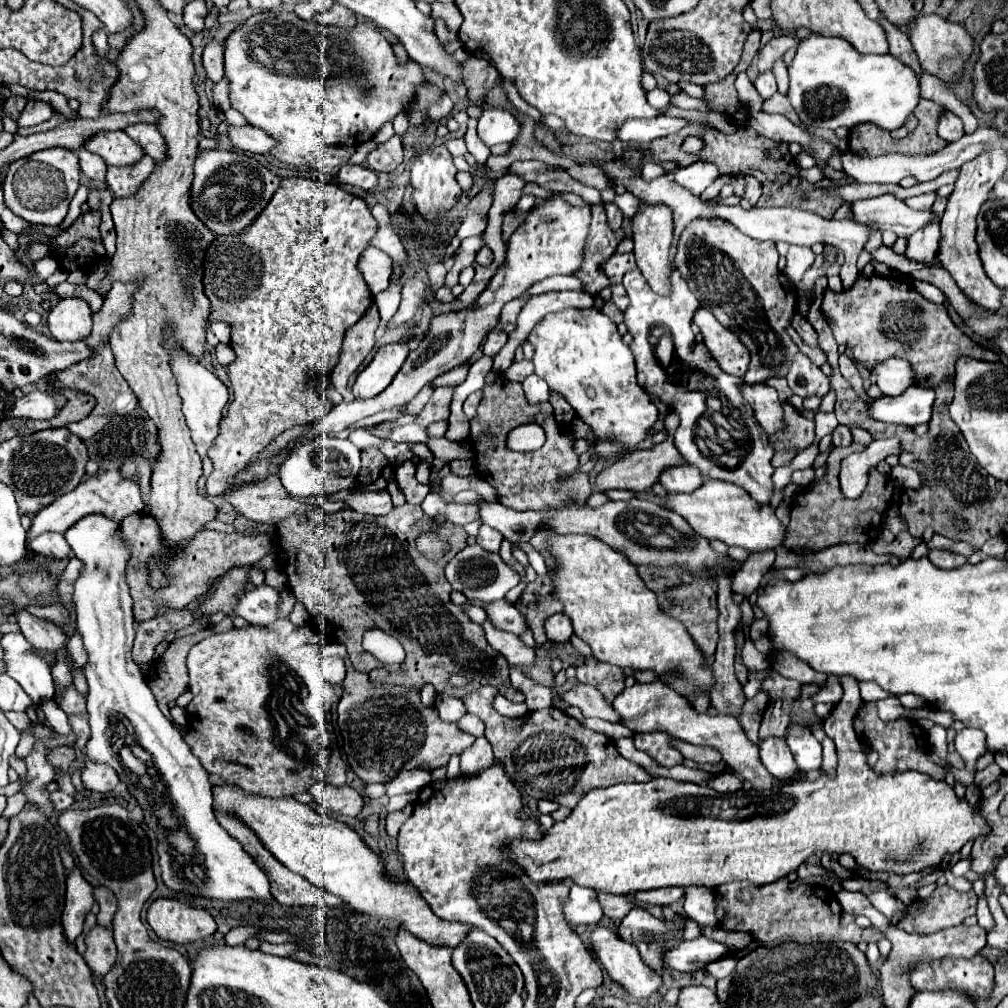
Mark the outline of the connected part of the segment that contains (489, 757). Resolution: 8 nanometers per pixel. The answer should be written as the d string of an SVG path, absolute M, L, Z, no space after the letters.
M476 738L470 750L466 750L460 756L460 766L464 776L474 776L480 774L482 770L490 768L494 764L494 754L490 748L490 742L486 738Z

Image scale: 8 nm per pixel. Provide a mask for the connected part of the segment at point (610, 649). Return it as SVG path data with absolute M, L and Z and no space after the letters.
M554 534L550 552L560 562L560 568L550 572L554 596L564 604L564 614L570 616L574 634L592 648L598 660L618 668L654 670L664 684L684 698L710 694L714 672L708 670L706 656L684 624L662 612L654 592L646 588L636 566L622 552L584 534Z

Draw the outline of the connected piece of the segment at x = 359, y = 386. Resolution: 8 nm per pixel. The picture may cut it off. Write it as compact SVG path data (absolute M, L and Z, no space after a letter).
M386 344L378 348L374 354L374 360L358 374L356 384L352 388L356 398L372 398L378 396L382 390L388 388L392 378L402 368L406 356L408 356L406 344Z

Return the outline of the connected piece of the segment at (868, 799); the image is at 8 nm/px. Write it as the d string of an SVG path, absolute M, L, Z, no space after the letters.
M842 676L842 688L844 688L844 696L842 702L824 718L824 732L828 734L828 738L834 740L836 748L838 748L838 776L828 778L828 776L820 776L814 782L806 782L806 780L794 780L794 782L786 782L780 784L780 788L770 794L768 790L764 792L756 792L756 790L738 790L734 794L720 794L714 792L712 788L708 788L706 784L692 784L692 782L678 782L678 780L670 780L670 778L654 778L646 784L614 784L610 788L594 788L594 792L588 792L578 804L576 808L570 812L570 816L566 816L560 822L554 822L554 826L550 830L544 832L542 840L534 842L534 840L526 840L526 838L514 838L508 840L510 848L506 858L510 862L514 862L518 868L522 868L534 882L564 882L564 880L572 880L574 884L580 886L588 886L594 888L598 892L608 892L608 894L630 894L636 890L656 890L656 888L666 888L666 886L708 886L708 888L716 888L720 884L728 884L732 880L750 880L754 884L768 884L774 882L782 876L788 876L792 870L796 870L800 866L800 862L804 862L808 856L812 856L816 850L822 852L830 852L830 854L852 854L854 860L858 862L858 866L870 870L870 872L894 872L894 874L910 874L910 872L920 872L926 866L934 866L940 864L944 854L954 854L958 852L970 838L978 838L980 834L988 832L988 824L986 820L980 816L978 808L972 810L972 806L968 804L968 800L958 800L954 790L946 784L946 782L936 782L926 774L920 772L896 772L896 774L884 774L878 776L868 764L866 764L866 754L862 752L862 744L860 740L856 740L854 736L854 726L852 720L858 714L860 706L862 706L862 698L858 692L858 680L854 680L852 676Z

